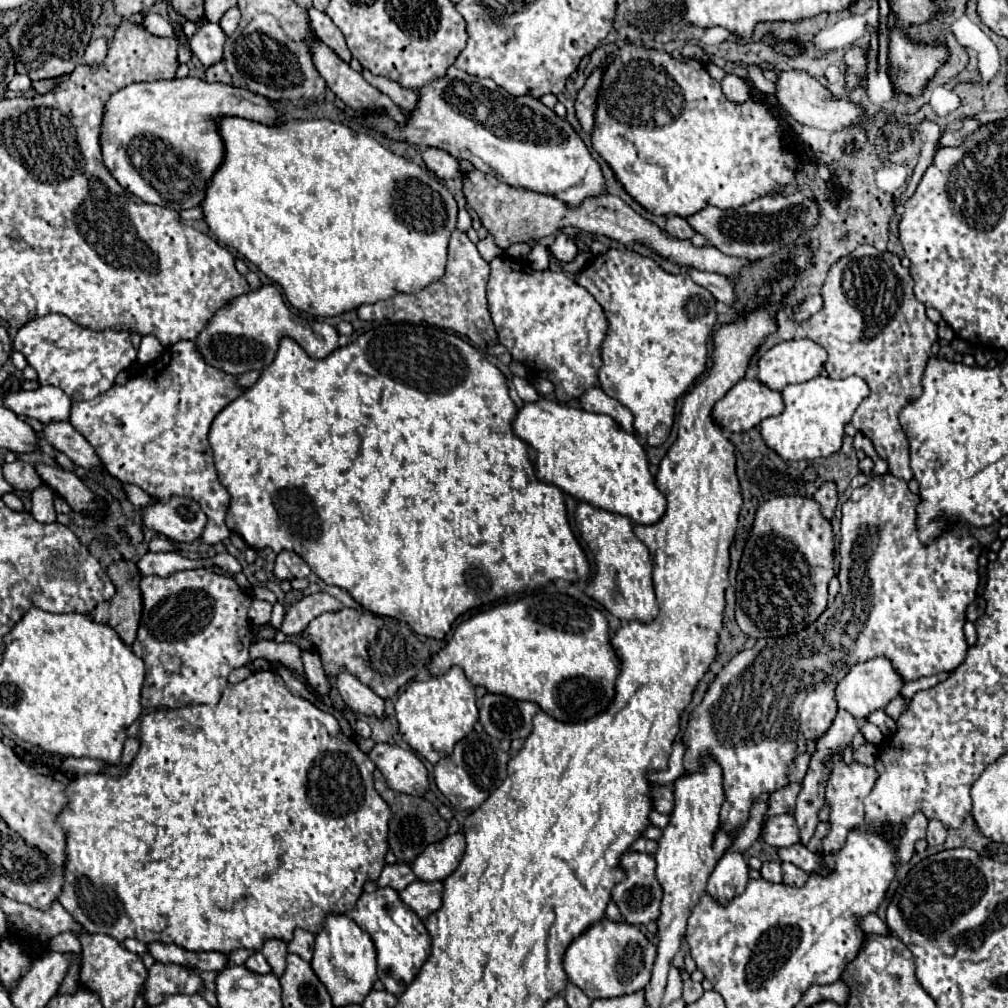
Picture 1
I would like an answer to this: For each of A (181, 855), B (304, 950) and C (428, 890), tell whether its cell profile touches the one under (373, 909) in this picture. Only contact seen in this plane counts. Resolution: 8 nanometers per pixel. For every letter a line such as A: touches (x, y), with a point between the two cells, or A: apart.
A: touches (354, 904)
B: apart
C: touches (409, 908)

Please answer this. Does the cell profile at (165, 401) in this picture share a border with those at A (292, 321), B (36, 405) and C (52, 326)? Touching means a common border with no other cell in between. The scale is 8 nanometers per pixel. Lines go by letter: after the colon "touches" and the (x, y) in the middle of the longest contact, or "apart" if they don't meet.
A: touches (208, 362)
B: touches (70, 411)
C: touches (95, 396)

